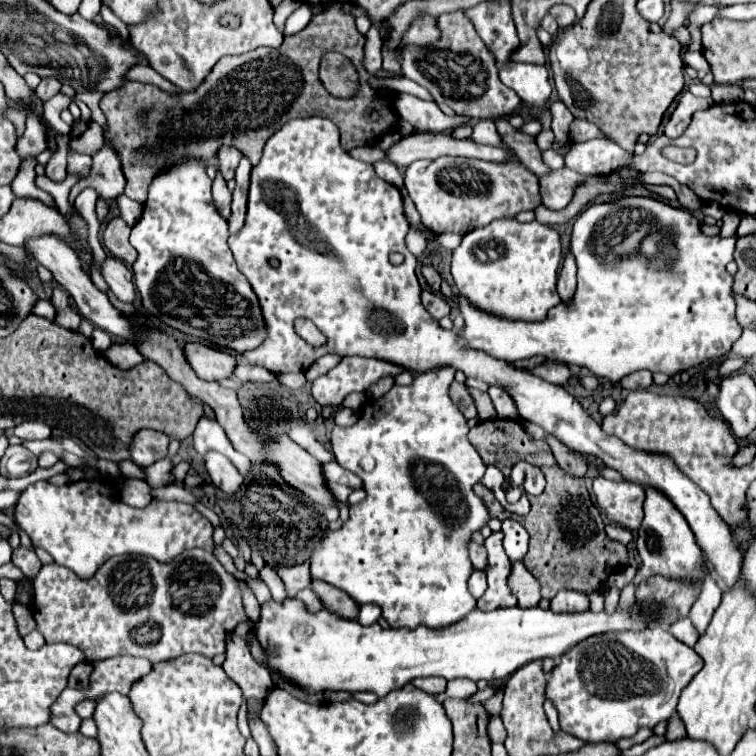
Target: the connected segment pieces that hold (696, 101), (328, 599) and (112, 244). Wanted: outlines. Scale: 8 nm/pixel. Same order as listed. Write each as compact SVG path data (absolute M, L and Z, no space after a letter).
M685 90L681 94L681 98L679 98L679 104L677 104L671 120L665 126L665 136L669 136L671 140L679 138L685 132L685 128L689 126L693 112L705 110L709 106L713 106L713 100L711 98L697 98L689 90Z
M311 580L311 590L321 598L323 608L341 616L341 618L355 618L359 612L357 602L353 602L353 598L349 598L345 592L339 592L337 588L321 582L321 580Z
M121 216L111 218L103 230L103 246L113 258L121 260L127 266L131 266L137 258L137 250L129 244L129 232L131 228Z

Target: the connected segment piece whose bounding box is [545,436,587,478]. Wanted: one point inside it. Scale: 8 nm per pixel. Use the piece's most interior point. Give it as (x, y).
(571, 461)

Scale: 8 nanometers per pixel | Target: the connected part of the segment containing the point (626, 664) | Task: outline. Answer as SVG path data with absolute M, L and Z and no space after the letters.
M663 626L647 628L645 632L609 632L605 636L591 636L561 656L547 680L545 698L549 698L557 708L563 732L577 736L583 742L617 742L633 736L639 728L653 728L661 720L671 718L683 688L701 666L703 660L699 654L673 638Z

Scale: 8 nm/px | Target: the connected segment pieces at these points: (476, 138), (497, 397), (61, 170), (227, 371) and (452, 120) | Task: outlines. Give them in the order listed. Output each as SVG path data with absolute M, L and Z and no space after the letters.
M481 120L473 126L473 134L469 136L469 140L473 142L479 142L479 144L489 144L489 146L499 146L499 148L505 148L507 146L501 142L497 130L495 130L495 124L493 120Z
M489 386L489 396L493 400L497 418L505 418L505 420L517 420L519 418L519 412L515 408L513 398L501 386Z
M55 133L58 145L57 152L48 161L45 168L45 175L53 181L63 181L67 176L67 146L70 142L69 135Z
M185 342L183 354L201 380L229 378L237 366L237 358L221 348L209 348L199 342Z
M399 94L395 108L401 120L409 122L419 132L445 132L470 121L468 116L445 116L435 102L425 102L409 94Z

